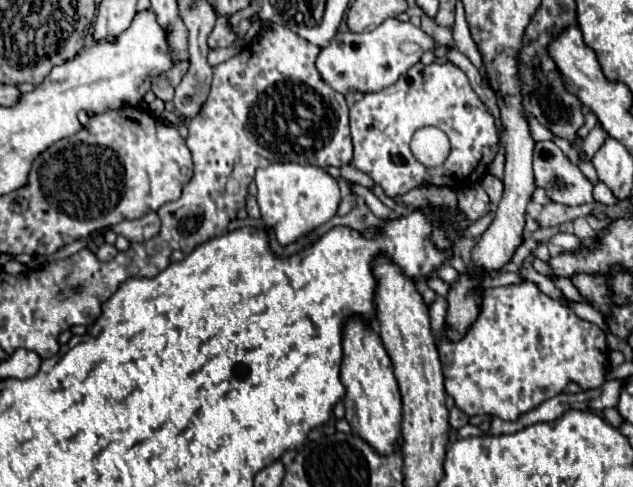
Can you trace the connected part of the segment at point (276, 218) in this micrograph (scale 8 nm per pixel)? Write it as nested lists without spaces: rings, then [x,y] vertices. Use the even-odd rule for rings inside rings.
[[[270,163],[264,169],[256,169],[254,175],[258,187],[258,205],[262,219],[268,227],[274,229],[276,239],[282,245],[296,241],[300,235],[310,229],[326,223],[336,215],[340,203],[340,187],[326,169],[316,165],[298,165],[298,163]]]

